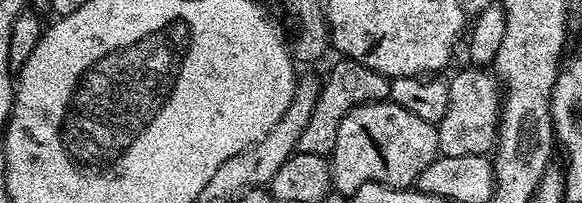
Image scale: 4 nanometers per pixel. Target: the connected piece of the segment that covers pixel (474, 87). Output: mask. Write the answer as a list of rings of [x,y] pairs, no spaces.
[[[467,67],[448,81],[450,103],[446,115],[436,125],[438,153],[442,157],[454,155],[488,155],[493,152],[500,124],[502,85],[487,68]]]

